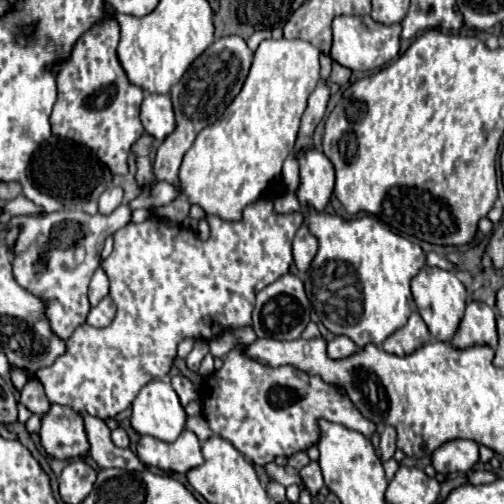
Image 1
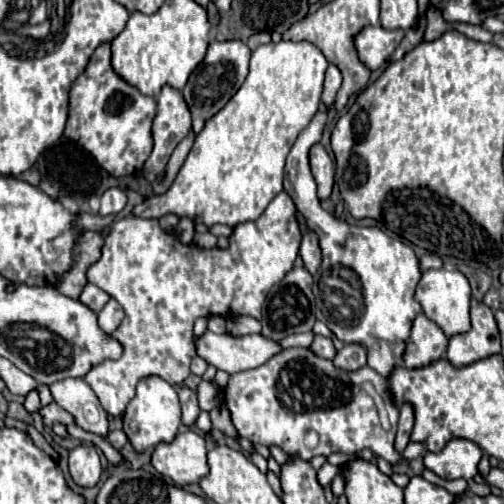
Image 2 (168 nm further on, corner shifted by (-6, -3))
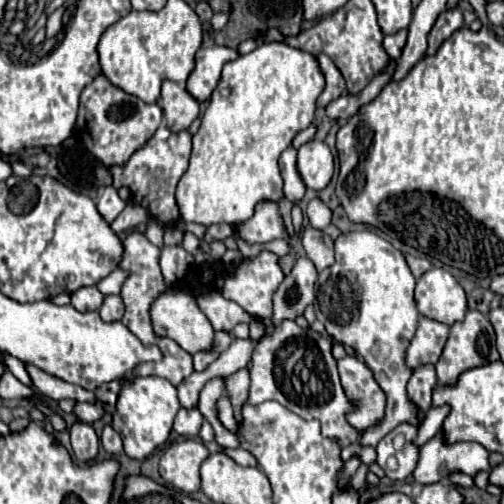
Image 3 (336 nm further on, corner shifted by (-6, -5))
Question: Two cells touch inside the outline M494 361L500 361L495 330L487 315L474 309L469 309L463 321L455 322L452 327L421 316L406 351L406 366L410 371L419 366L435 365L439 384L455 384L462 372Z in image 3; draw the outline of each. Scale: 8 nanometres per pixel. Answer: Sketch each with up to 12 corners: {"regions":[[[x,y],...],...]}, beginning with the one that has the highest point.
{"regions":[[[469,309],[450,327],[438,383],[500,361],[487,315]],[[421,316],[406,351],[410,371],[436,365],[450,327]]]}

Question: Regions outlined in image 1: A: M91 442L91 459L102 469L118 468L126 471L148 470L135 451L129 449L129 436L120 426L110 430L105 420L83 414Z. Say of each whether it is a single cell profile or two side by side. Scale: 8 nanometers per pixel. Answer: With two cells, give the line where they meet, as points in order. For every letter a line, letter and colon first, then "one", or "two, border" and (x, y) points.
A: two, border (111, 430), (110, 438), (112, 442), (118, 446), (128, 448)

